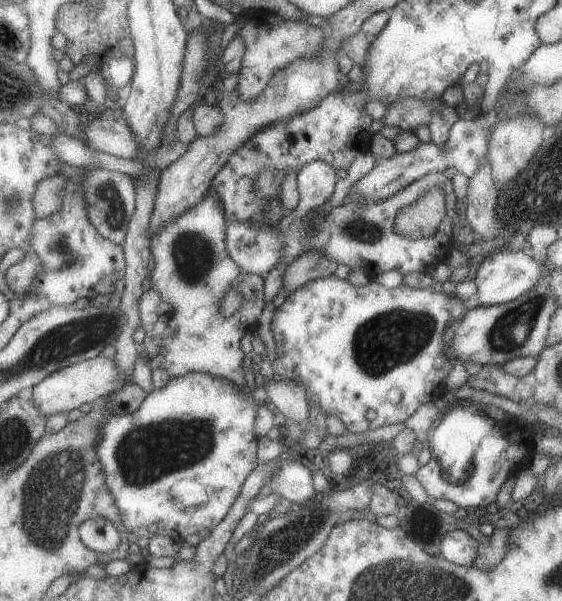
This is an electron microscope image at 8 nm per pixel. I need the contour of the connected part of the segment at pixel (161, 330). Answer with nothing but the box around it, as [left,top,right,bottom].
[140,191,265,389]

